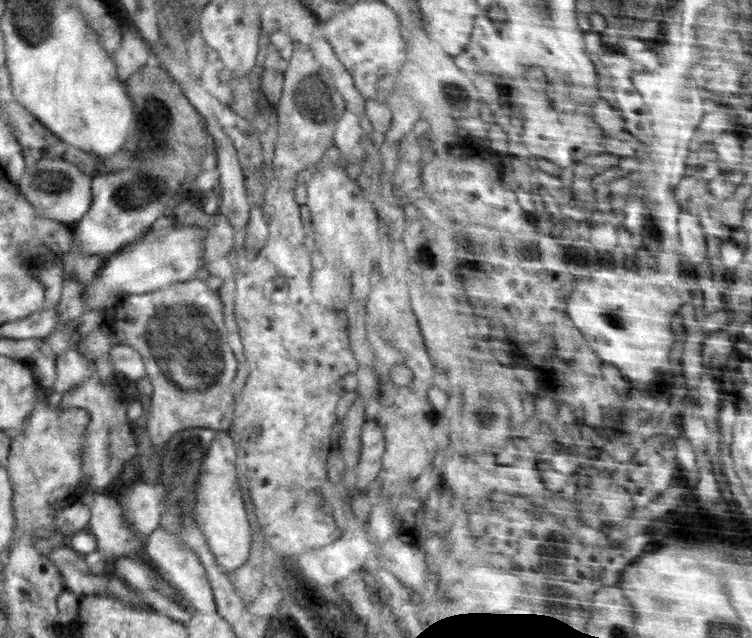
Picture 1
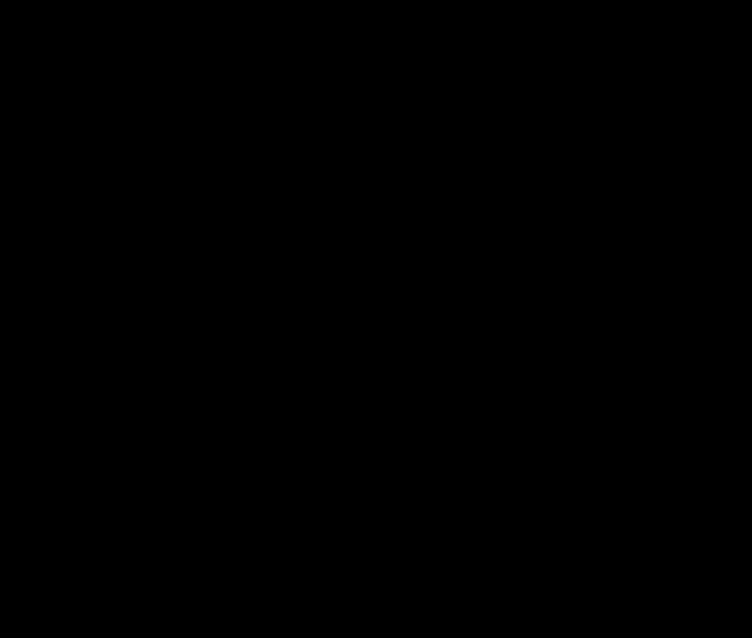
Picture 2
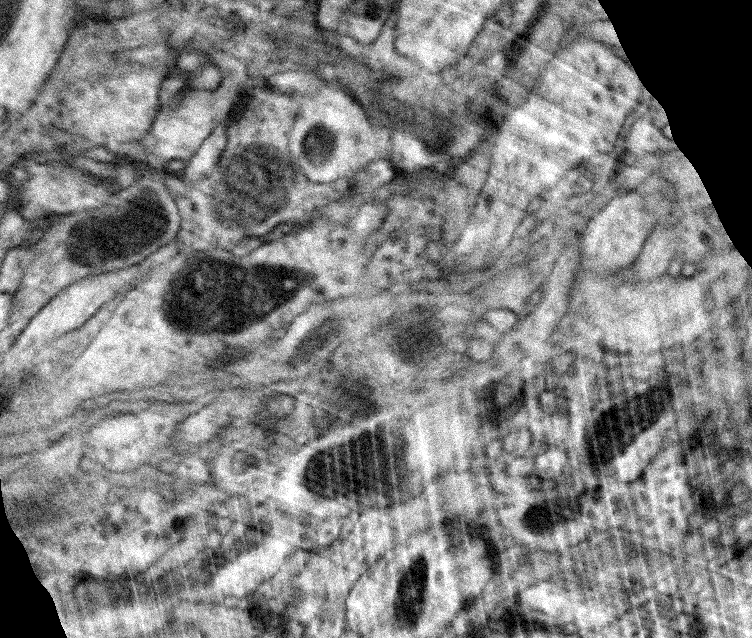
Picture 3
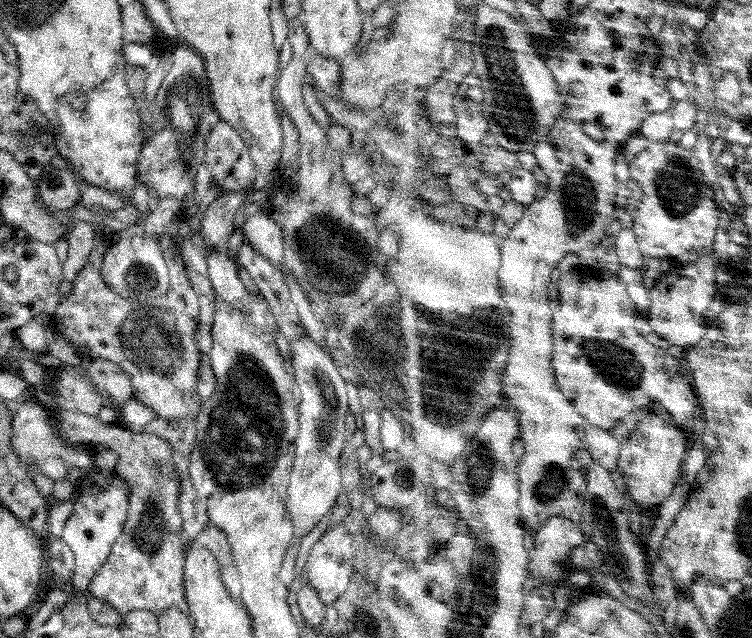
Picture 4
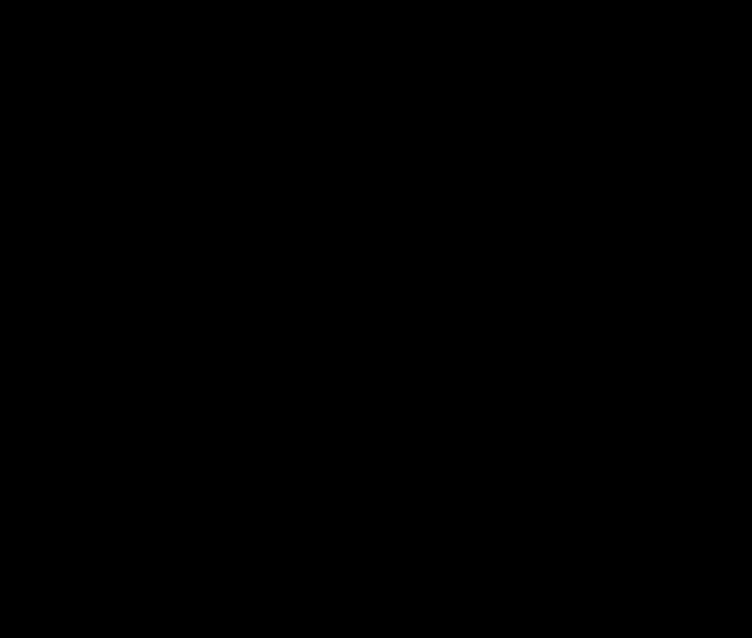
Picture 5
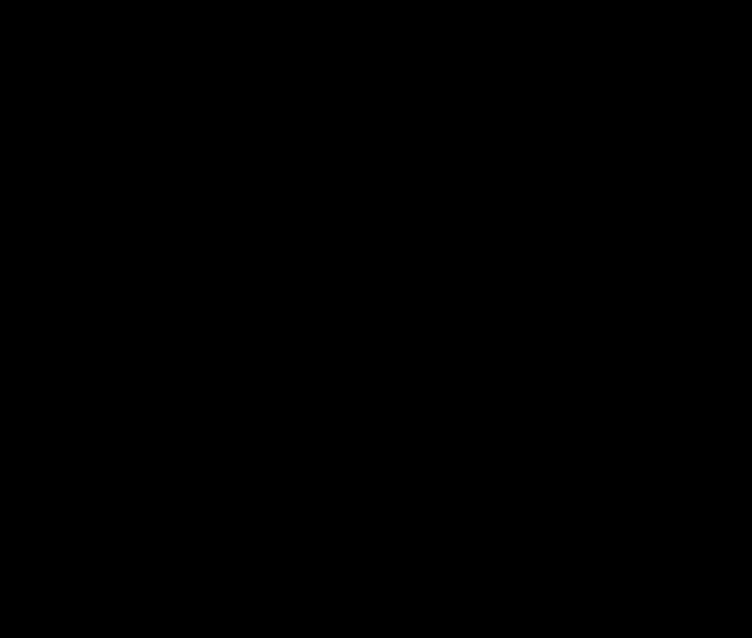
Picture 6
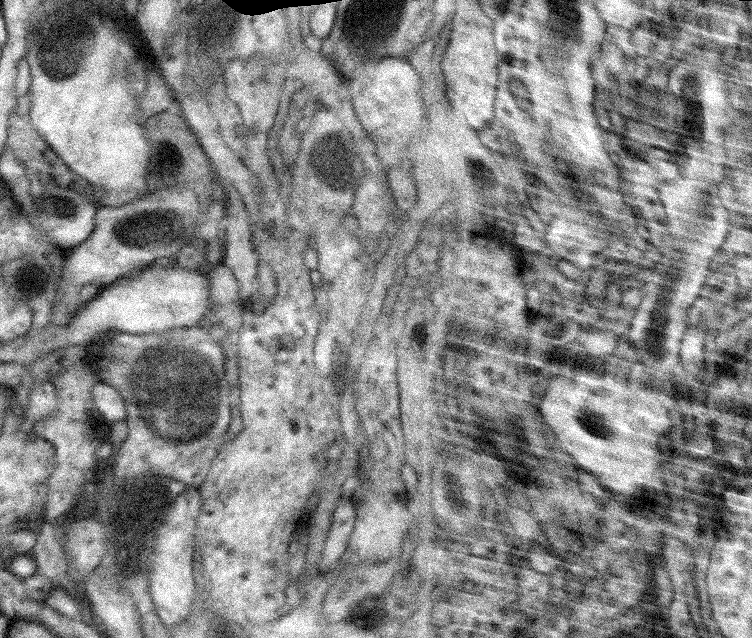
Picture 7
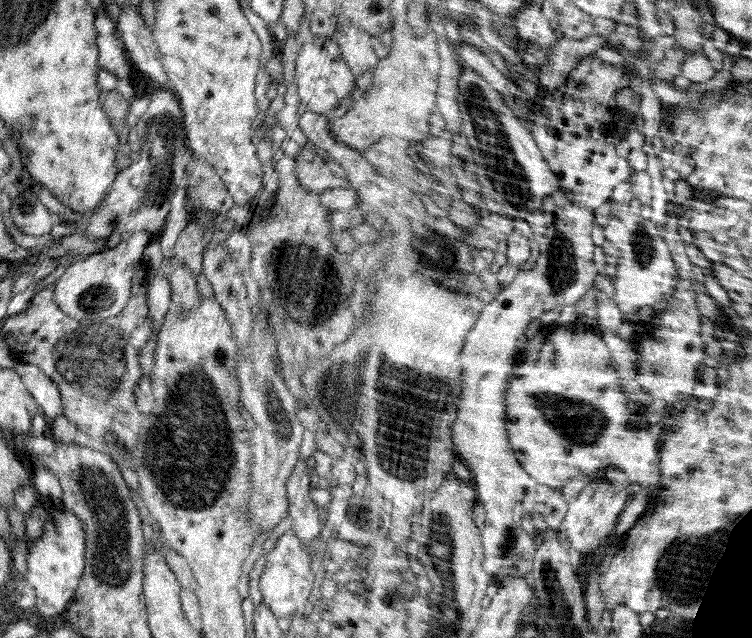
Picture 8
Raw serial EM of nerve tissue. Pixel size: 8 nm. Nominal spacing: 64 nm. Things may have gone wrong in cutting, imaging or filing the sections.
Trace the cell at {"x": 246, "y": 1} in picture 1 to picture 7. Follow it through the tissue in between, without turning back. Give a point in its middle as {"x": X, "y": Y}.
{"x": 246, "y": 83}

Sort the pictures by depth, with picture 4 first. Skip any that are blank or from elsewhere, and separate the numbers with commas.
4, 8, 3, 7, 1

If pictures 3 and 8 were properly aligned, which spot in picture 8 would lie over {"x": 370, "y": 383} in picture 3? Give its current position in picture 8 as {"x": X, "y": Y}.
{"x": 335, "y": 372}

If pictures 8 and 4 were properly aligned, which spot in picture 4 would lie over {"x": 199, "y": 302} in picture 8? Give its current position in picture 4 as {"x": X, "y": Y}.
{"x": 237, "y": 284}

